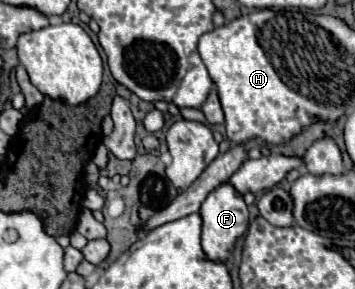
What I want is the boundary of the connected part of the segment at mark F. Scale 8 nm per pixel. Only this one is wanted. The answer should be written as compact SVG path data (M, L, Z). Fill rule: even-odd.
M222 184L216 190L208 194L208 198L200 206L200 216L204 220L202 224L202 250L208 260L212 262L228 262L232 256L232 248L236 246L236 240L248 230L248 208L244 200L236 194L236 190L230 184Z

